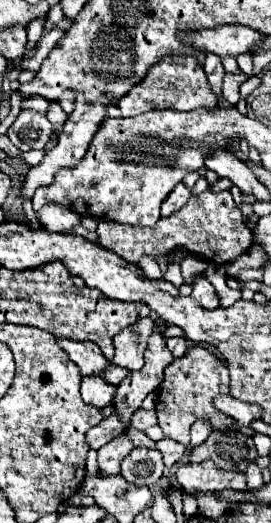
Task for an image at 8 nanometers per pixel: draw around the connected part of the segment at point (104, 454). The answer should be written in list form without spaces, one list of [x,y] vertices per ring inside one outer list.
[[[122,433],[116,439],[112,439],[110,443],[106,443],[106,447],[100,447],[98,449],[98,465],[100,465],[100,471],[106,473],[106,475],[118,475],[120,461],[132,449],[134,449],[134,443],[132,443],[132,439],[126,433]]]

